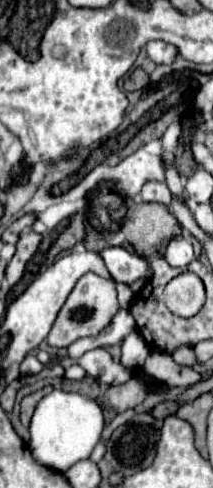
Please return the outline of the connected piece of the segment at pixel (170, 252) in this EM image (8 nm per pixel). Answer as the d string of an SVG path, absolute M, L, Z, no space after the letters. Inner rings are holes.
M182 227L181 235L177 236L177 239L173 239L165 251L165 259L171 267L185 267L185 265L189 265L189 261L195 259L191 242L193 242L193 237Z

